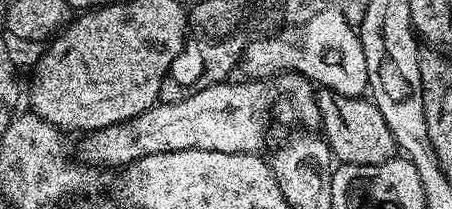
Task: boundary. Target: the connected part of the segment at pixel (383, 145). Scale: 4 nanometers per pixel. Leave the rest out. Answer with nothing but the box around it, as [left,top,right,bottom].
[317,89,398,165]

